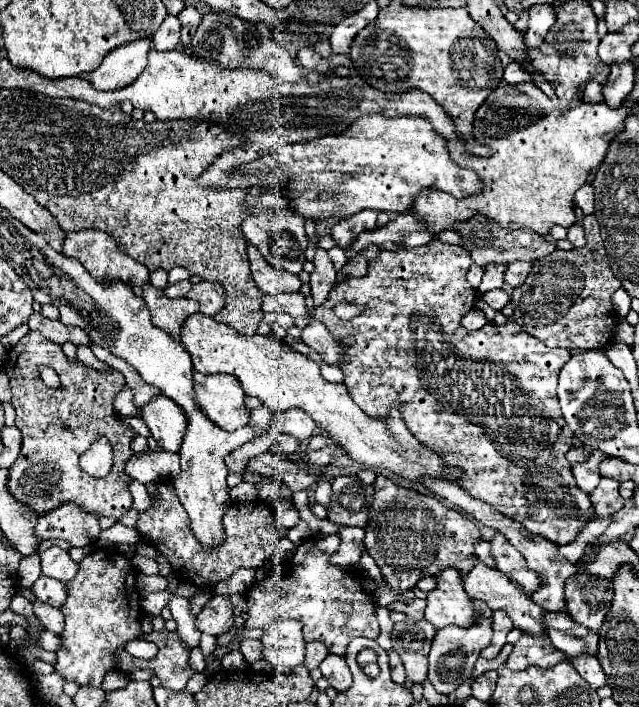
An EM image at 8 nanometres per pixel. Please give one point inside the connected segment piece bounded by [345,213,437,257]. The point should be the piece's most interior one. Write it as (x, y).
(406, 230)

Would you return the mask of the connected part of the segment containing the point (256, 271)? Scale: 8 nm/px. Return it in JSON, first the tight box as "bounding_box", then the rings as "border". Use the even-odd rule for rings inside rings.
{"bounding_box":[249,245,301,295],"border":[[[249,245],[249,263],[251,263],[251,275],[255,285],[267,293],[267,295],[281,295],[281,293],[297,293],[301,287],[301,281],[297,275],[285,271],[285,269],[273,269],[257,249]]]}

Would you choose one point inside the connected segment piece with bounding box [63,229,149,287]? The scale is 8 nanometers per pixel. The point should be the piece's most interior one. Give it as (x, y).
(95, 250)

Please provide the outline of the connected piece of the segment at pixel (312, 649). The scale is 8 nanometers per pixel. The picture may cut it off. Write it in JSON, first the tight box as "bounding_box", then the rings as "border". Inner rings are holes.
{"bounding_box":[305,641,329,671],"border":[[[313,641],[313,643],[307,643],[307,653],[305,653],[305,667],[311,671],[311,669],[317,669],[321,665],[321,661],[325,659],[325,655],[329,655],[329,651],[325,649],[325,645]]]}

